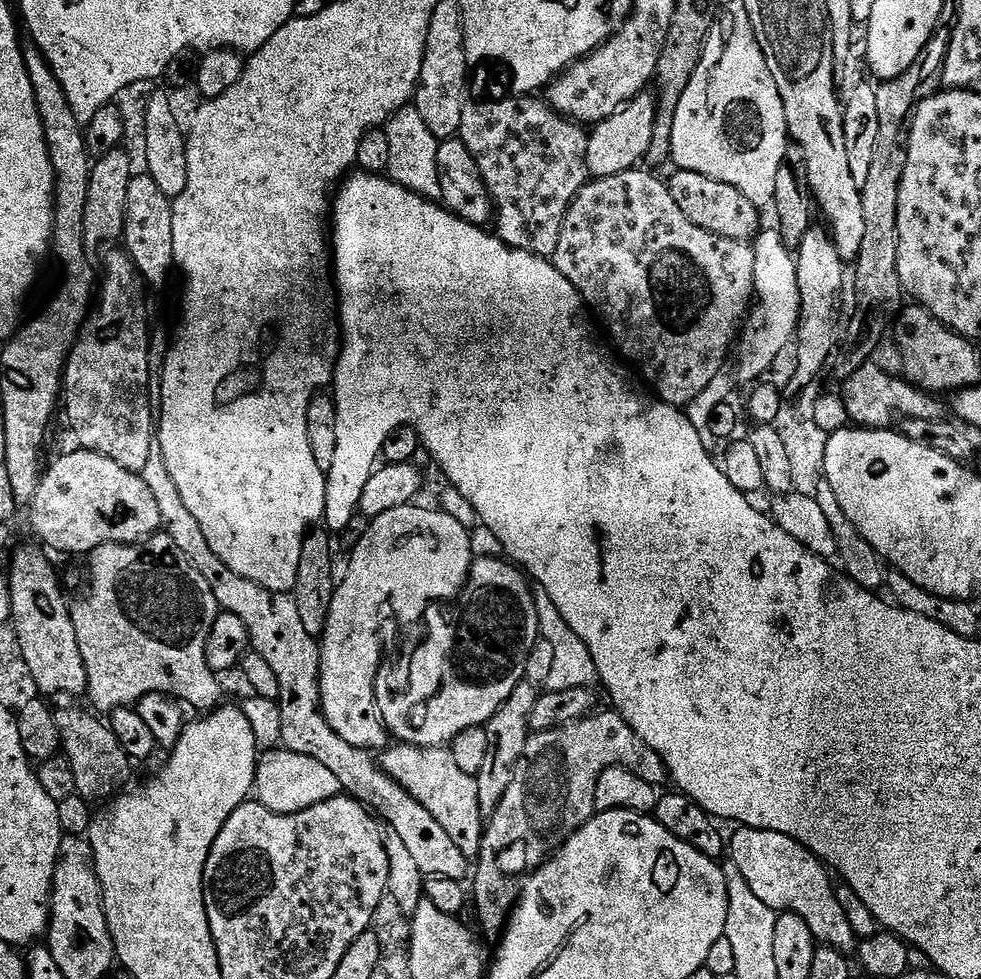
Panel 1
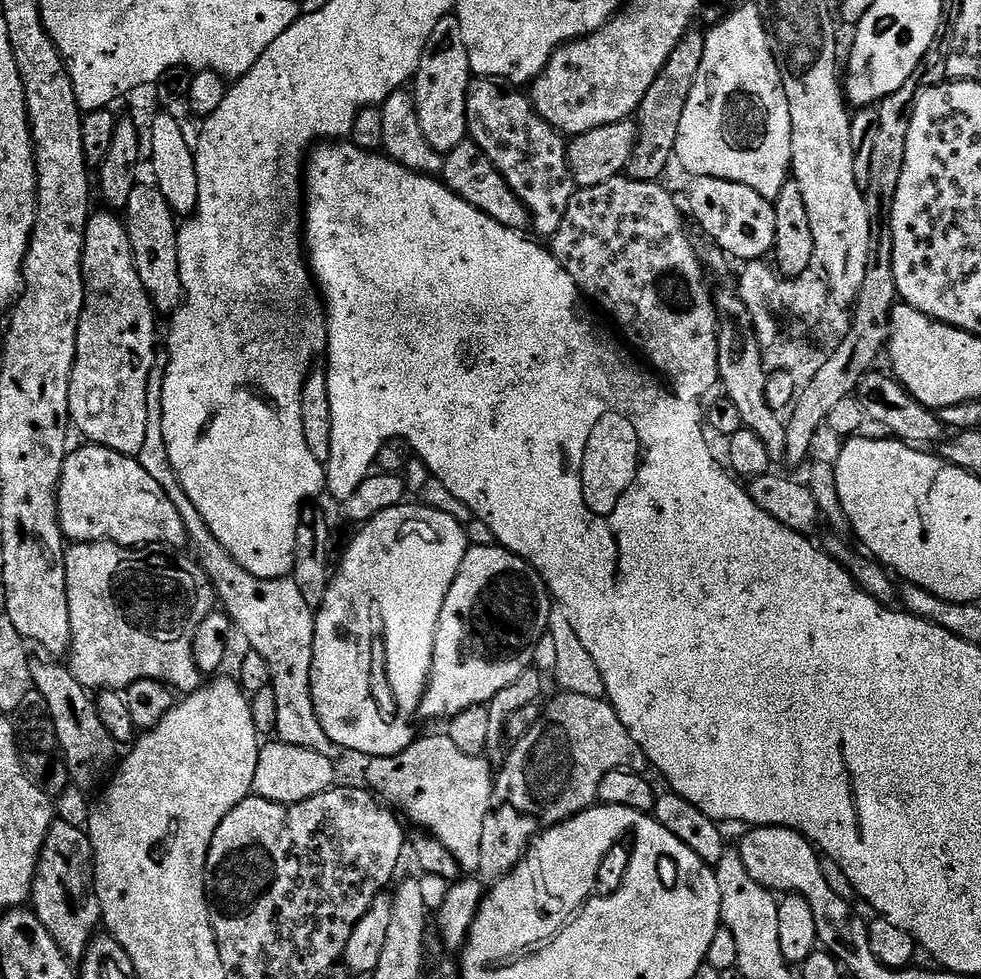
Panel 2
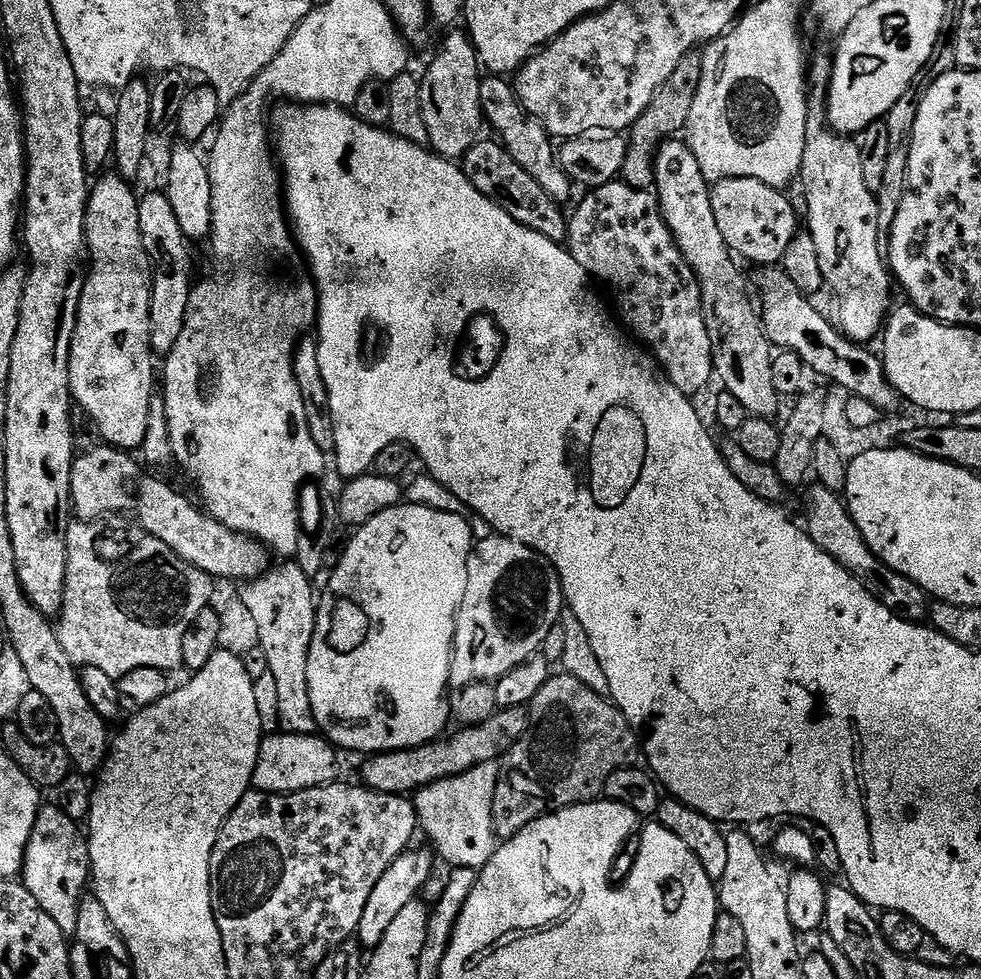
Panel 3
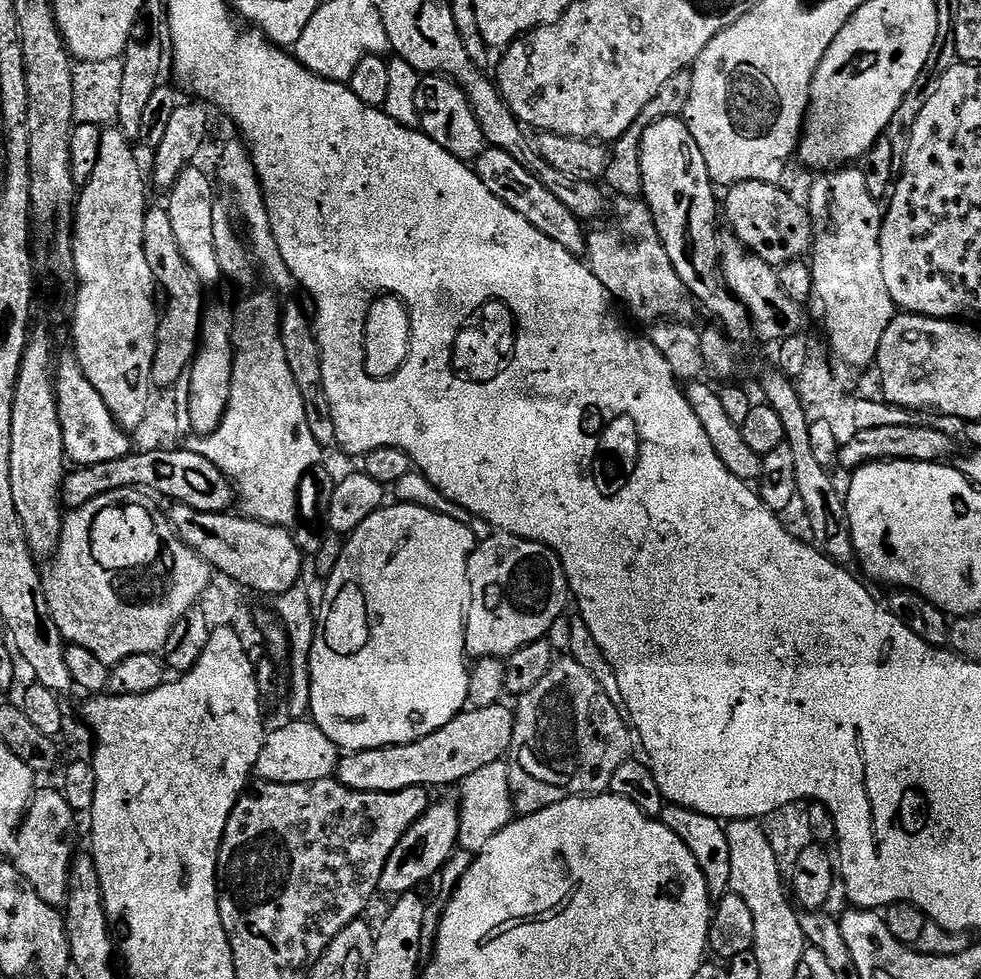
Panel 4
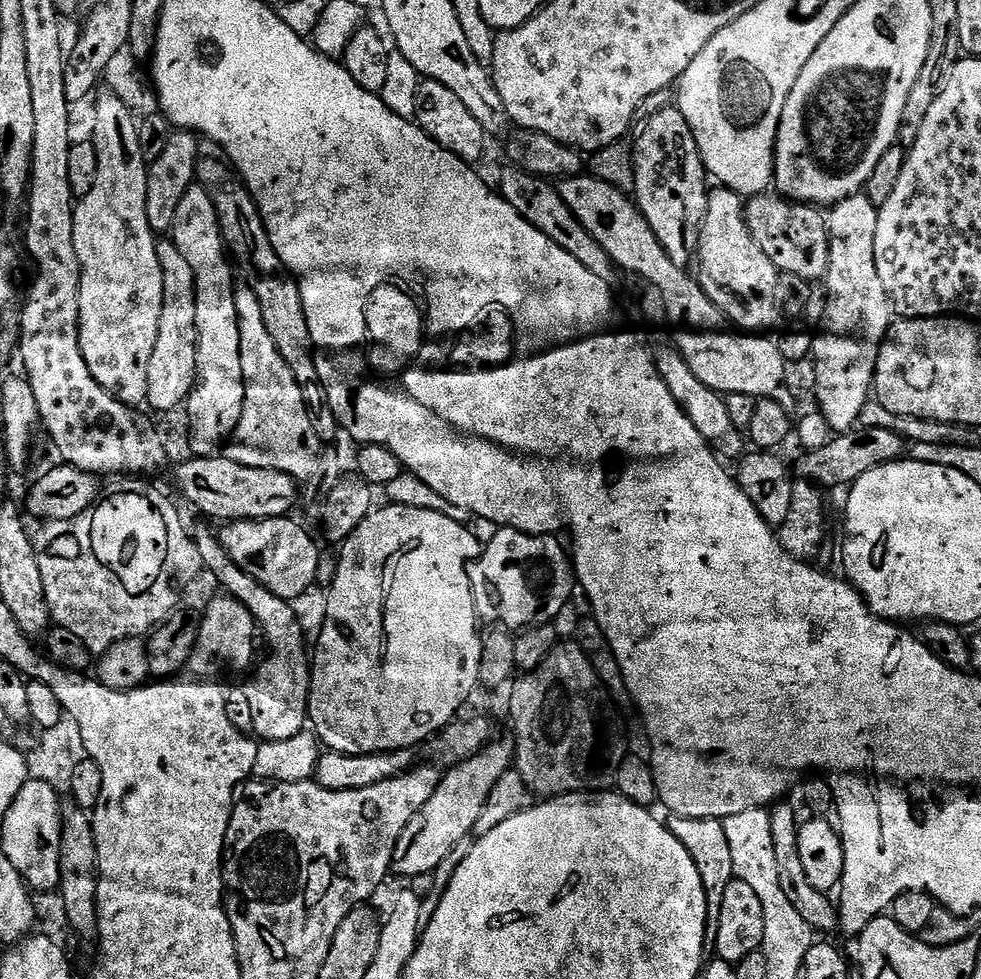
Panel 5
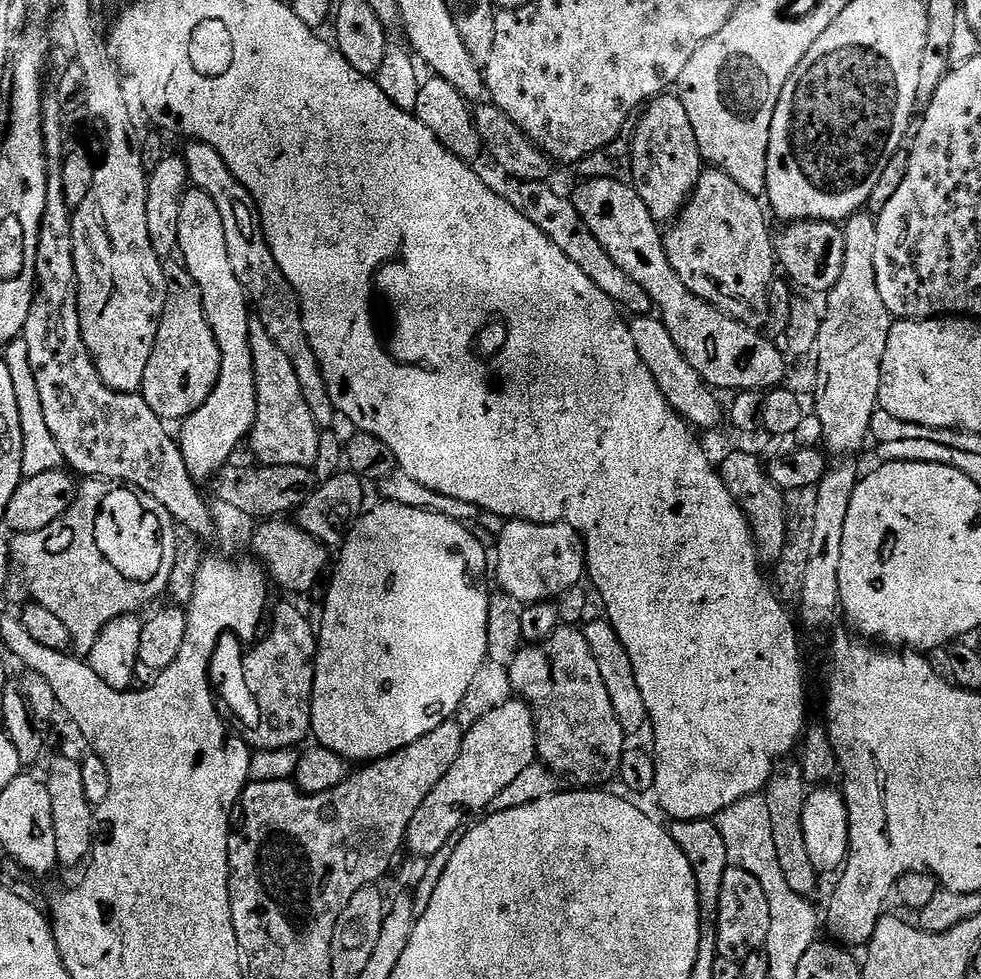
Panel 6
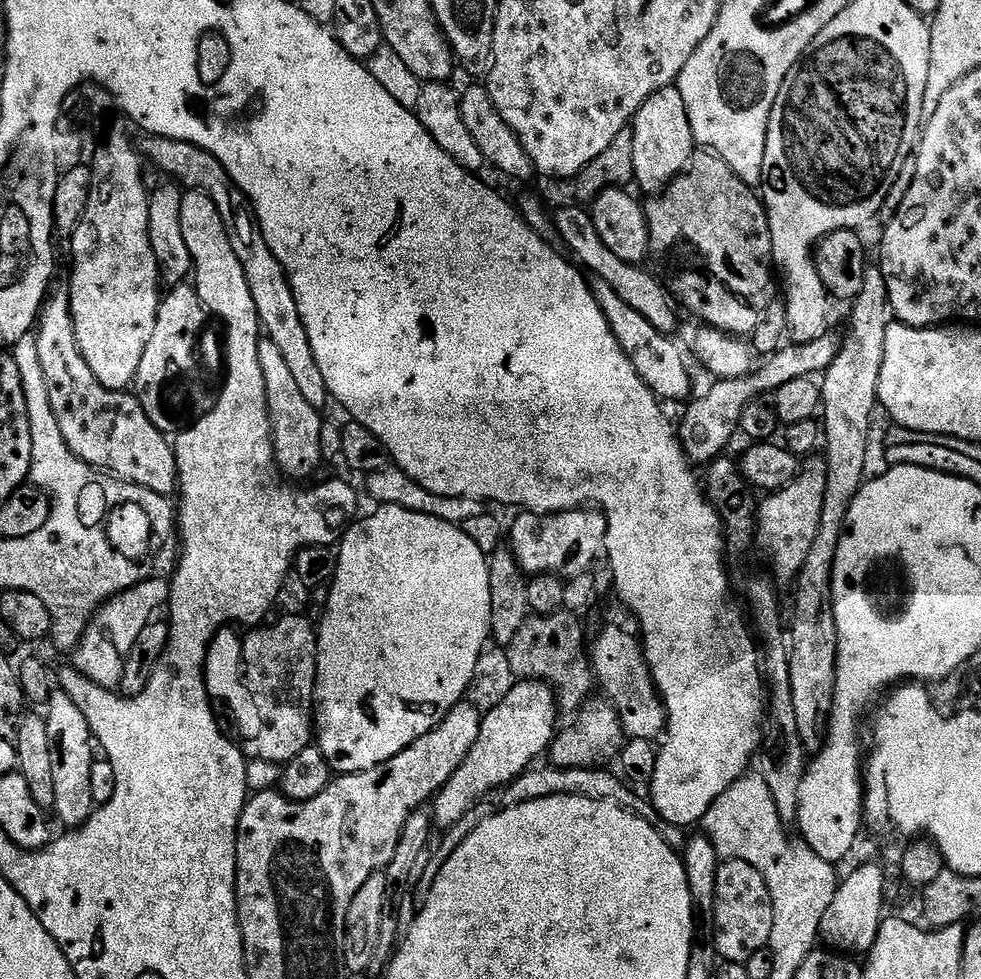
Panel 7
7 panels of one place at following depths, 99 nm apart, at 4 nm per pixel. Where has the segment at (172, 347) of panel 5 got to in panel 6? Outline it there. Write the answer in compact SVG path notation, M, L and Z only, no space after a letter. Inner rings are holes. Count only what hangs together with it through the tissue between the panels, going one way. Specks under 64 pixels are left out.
M177 266L173 272L171 269L167 278L166 306L160 316L150 362L146 362L146 374L142 378L139 395L160 420L183 422L204 405L206 398L212 396L220 373L220 351L202 306L202 290L198 290L198 282L194 282L183 266Z

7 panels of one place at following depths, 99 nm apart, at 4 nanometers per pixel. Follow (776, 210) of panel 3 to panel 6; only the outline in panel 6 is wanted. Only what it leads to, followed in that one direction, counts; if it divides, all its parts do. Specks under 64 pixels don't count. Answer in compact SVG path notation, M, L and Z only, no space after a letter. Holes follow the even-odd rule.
M797 220L778 232L774 247L779 267L793 285L801 284L812 292L827 294L842 278L842 268L846 262L846 238L839 223L827 220Z

